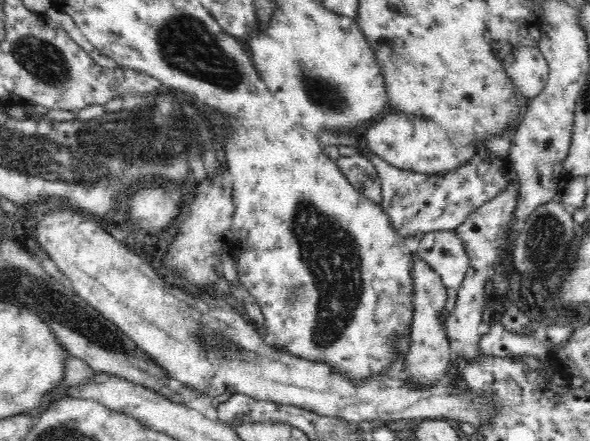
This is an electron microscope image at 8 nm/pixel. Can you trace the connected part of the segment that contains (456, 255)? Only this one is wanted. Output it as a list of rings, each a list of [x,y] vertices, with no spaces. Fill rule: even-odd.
[[[432,231],[420,235],[416,254],[441,277],[448,292],[446,306],[439,314],[439,323],[445,324],[456,308],[456,298],[470,258],[461,238],[455,231]]]

